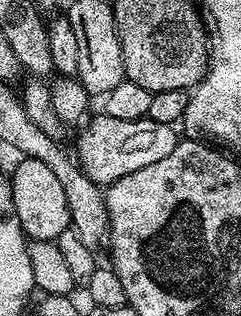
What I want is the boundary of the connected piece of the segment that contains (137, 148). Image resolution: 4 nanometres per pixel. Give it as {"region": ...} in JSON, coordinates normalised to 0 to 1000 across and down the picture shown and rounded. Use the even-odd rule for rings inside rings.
{"region":[[[423,358],[390,364],[357,380],[349,415],[311,453],[307,487],[336,538],[415,585],[469,582],[535,547],[568,547],[568,535],[602,535],[602,522],[668,509],[668,497],[718,484],[751,437],[747,418],[705,389],[618,373],[502,383]]]}

